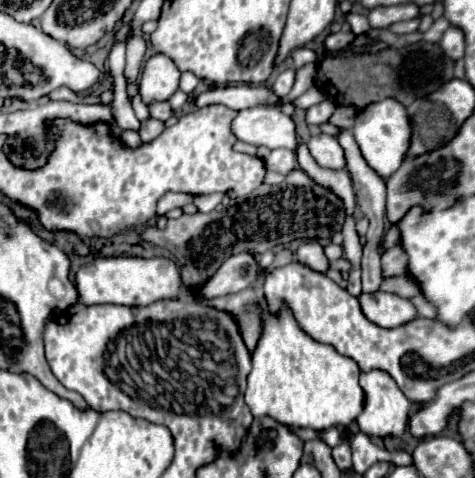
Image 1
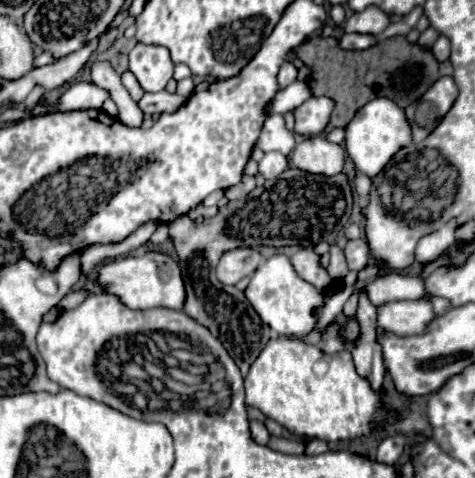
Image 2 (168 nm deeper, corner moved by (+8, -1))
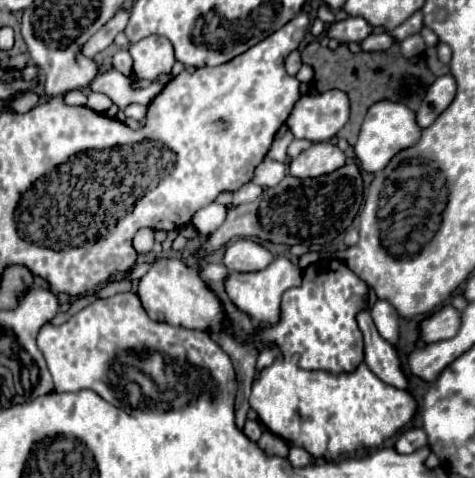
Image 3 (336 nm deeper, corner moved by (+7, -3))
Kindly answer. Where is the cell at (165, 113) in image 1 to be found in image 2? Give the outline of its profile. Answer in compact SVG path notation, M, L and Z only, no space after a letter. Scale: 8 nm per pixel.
M124 71L124 73L122 73L122 83L124 83L124 87L128 89L128 93L130 93L130 97L132 97L134 101L138 101L138 99L144 95L144 89L140 87L140 83L136 81L136 77L134 77L130 71Z

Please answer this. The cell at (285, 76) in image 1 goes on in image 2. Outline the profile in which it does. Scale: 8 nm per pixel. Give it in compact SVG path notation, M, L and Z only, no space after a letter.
M286 61L286 63L280 67L280 73L278 73L278 83L280 83L280 87L284 89L284 87L288 87L290 83L294 83L294 81L296 81L296 75L298 75L298 69L296 69L290 61Z

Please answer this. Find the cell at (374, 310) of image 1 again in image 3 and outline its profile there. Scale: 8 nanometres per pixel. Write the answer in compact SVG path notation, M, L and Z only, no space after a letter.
M443 305L427 319L419 323L419 337L423 343L437 343L443 339L451 339L459 327L459 311L451 305Z

